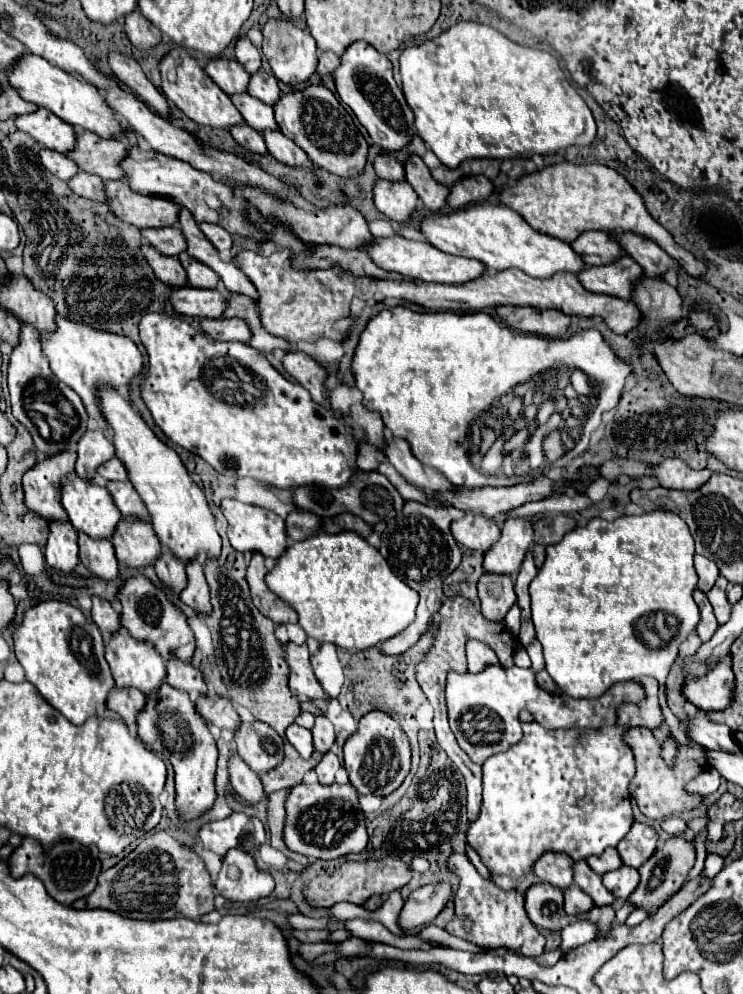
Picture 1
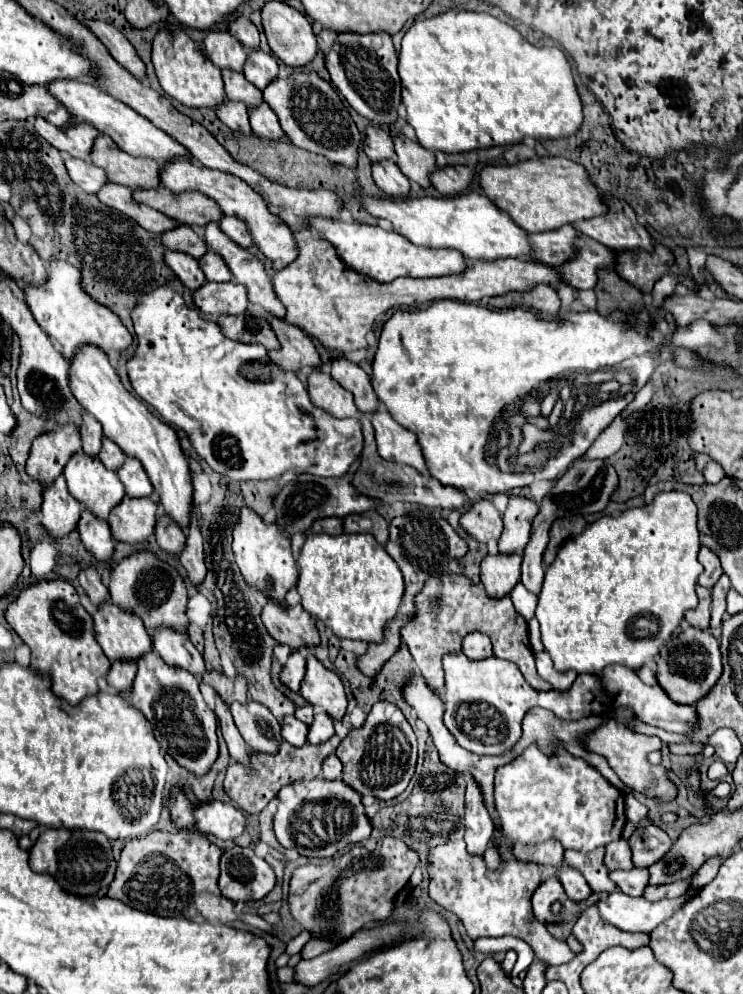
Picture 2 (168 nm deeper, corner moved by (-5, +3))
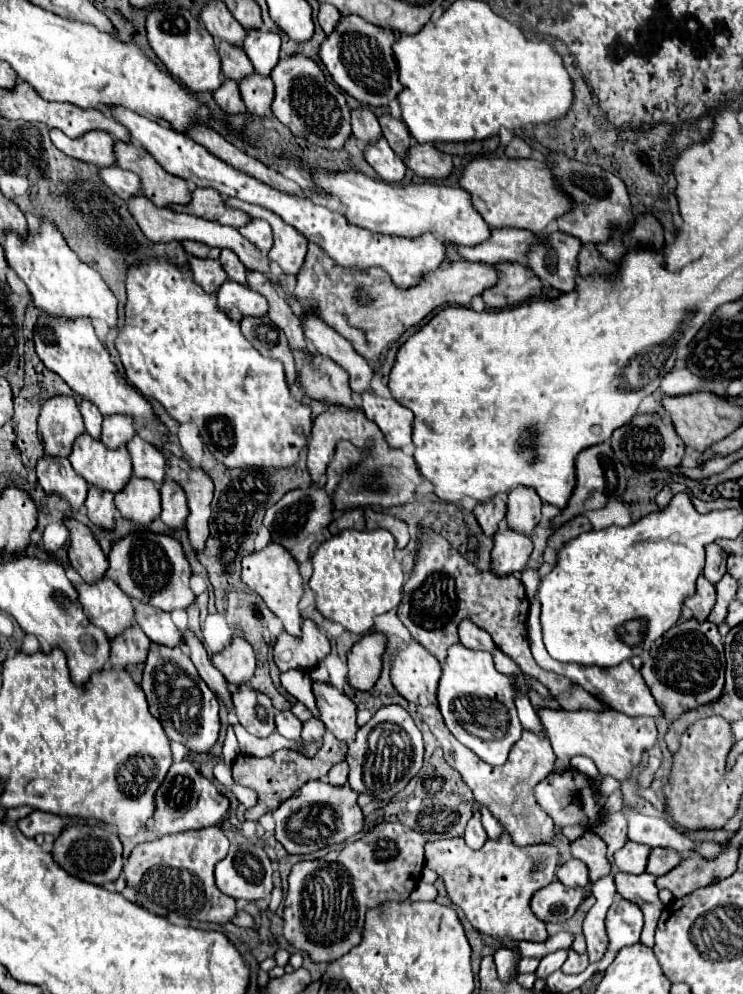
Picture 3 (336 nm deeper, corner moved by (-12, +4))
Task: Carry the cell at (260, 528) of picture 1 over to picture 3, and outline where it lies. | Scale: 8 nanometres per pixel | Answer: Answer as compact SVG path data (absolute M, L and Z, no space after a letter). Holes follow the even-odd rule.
M269 543L263 551L247 555L243 559L243 583L261 595L261 599L279 617L283 629L289 635L301 637L301 615L297 603L303 595L303 577L299 573L299 565L295 563L295 559L289 555L287 549L283 549L277 543Z

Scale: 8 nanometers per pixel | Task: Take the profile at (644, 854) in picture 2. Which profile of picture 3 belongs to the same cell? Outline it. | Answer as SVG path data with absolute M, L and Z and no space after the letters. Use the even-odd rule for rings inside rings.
M655 847L655 849L651 849L651 855L649 855L647 873L655 875L655 877L661 877L661 875L669 873L671 869L675 869L681 861L683 861L683 855L679 855L677 851Z

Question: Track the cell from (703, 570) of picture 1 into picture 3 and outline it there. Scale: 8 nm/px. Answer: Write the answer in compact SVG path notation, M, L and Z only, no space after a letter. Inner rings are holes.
M709 543L705 547L705 553L707 553L707 559L705 559L705 569L703 569L703 575L711 581L711 583L717 583L727 571L725 571L725 561L727 561L727 553L723 553L723 549L719 549L719 545L715 543Z

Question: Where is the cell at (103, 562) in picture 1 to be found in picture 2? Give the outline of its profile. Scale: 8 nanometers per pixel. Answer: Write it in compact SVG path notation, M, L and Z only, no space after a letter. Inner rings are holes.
M88 510L82 512L82 518L78 522L80 538L86 546L86 550L100 562L110 562L114 554L114 540L108 528L106 520L98 520Z

